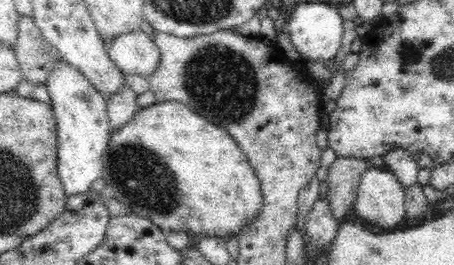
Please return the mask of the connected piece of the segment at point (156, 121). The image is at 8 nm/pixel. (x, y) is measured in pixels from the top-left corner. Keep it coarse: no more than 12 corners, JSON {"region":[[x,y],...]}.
{"region":[[186,104],[109,135],[106,194],[163,232],[238,235],[260,182]]}

